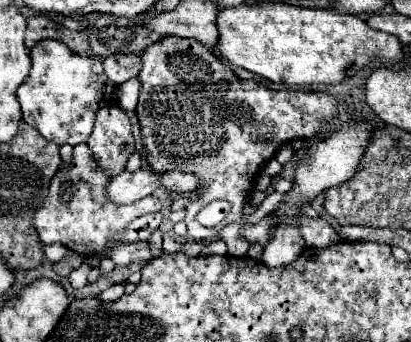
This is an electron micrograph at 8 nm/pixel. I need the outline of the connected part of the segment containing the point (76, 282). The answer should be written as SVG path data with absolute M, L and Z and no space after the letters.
M83 263L79 269L75 269L73 277L71 277L73 289L83 289L87 285L87 275L89 275L89 265L87 263Z

